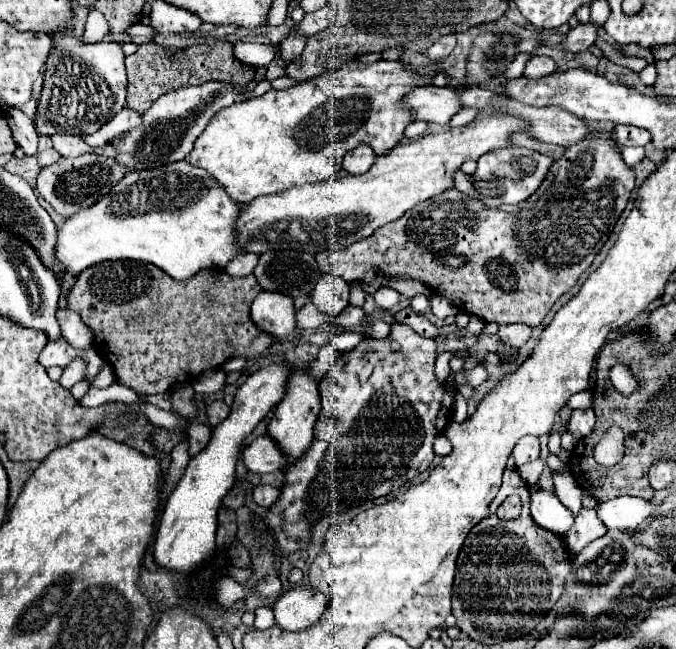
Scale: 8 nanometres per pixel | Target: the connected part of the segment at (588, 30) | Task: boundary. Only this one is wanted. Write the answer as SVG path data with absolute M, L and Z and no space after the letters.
M580 23L578 27L570 29L562 43L560 43L560 49L562 51L570 51L570 53L580 53L580 51L586 51L594 41L596 41L596 25L594 23Z

